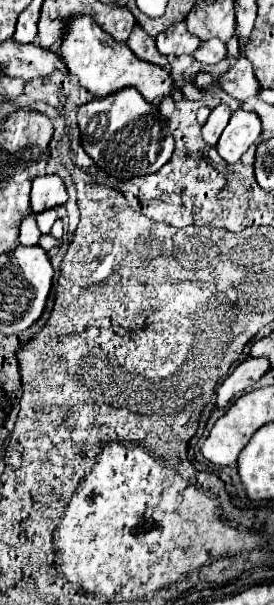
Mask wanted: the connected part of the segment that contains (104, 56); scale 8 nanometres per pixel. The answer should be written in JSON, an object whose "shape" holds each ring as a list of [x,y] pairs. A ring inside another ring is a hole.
{"shape":[[[79,16],[67,26],[67,36],[63,36],[61,44],[61,56],[67,64],[67,70],[77,76],[79,84],[99,98],[109,96],[111,92],[117,92],[125,86],[133,86],[143,94],[149,104],[159,104],[161,100],[173,96],[173,90],[183,88],[173,80],[167,68],[139,60],[125,42],[115,42],[89,16]]]}

